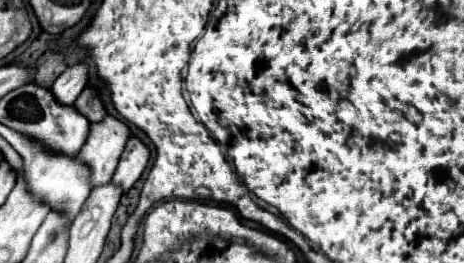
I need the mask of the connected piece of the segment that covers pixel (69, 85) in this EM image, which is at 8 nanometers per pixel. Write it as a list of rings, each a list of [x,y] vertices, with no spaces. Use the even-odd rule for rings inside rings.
[[[76,63],[74,67],[68,67],[52,85],[52,93],[56,95],[56,99],[64,105],[72,105],[80,91],[86,87],[88,73],[90,67],[86,63]]]

